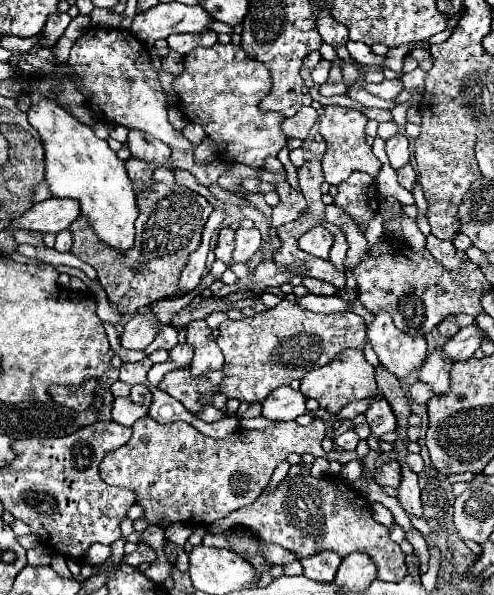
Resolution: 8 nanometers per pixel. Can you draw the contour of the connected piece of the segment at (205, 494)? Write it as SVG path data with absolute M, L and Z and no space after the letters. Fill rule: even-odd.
M144 416L132 426L132 438L126 446L104 456L100 476L106 484L130 488L136 494L136 504L144 508L148 526L166 528L172 522L208 526L228 516L232 510L252 504L268 486L276 464L286 460L290 452L308 452L315 458L323 457L341 464L361 461L355 451L324 452L320 446L324 432L326 420L316 418L310 426L276 422L276 426L268 430L238 428L222 440L214 440L186 422L158 424L150 416Z

